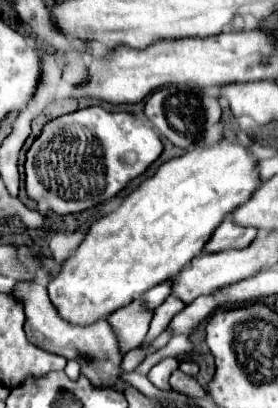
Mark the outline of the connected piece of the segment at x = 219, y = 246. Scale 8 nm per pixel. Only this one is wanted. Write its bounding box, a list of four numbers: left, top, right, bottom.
[204,219,258,253]

